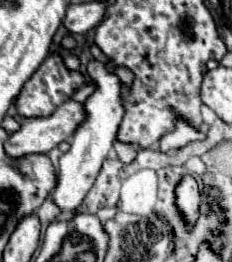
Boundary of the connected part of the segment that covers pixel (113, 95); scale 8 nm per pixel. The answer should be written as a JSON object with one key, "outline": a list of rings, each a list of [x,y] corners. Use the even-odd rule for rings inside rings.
{"outline":[[[91,60],[87,66],[87,72],[89,72],[89,78],[97,84],[97,90],[85,102],[87,120],[75,130],[75,134],[71,138],[71,148],[65,154],[61,154],[61,158],[59,158],[57,188],[51,194],[53,202],[63,212],[75,212],[81,206],[83,198],[87,196],[89,188],[93,186],[93,182],[101,170],[103,160],[113,150],[113,142],[117,138],[117,130],[119,130],[121,118],[125,112],[121,106],[121,98],[119,98],[119,90],[121,90],[119,78],[115,74],[107,72],[99,60]]]}

